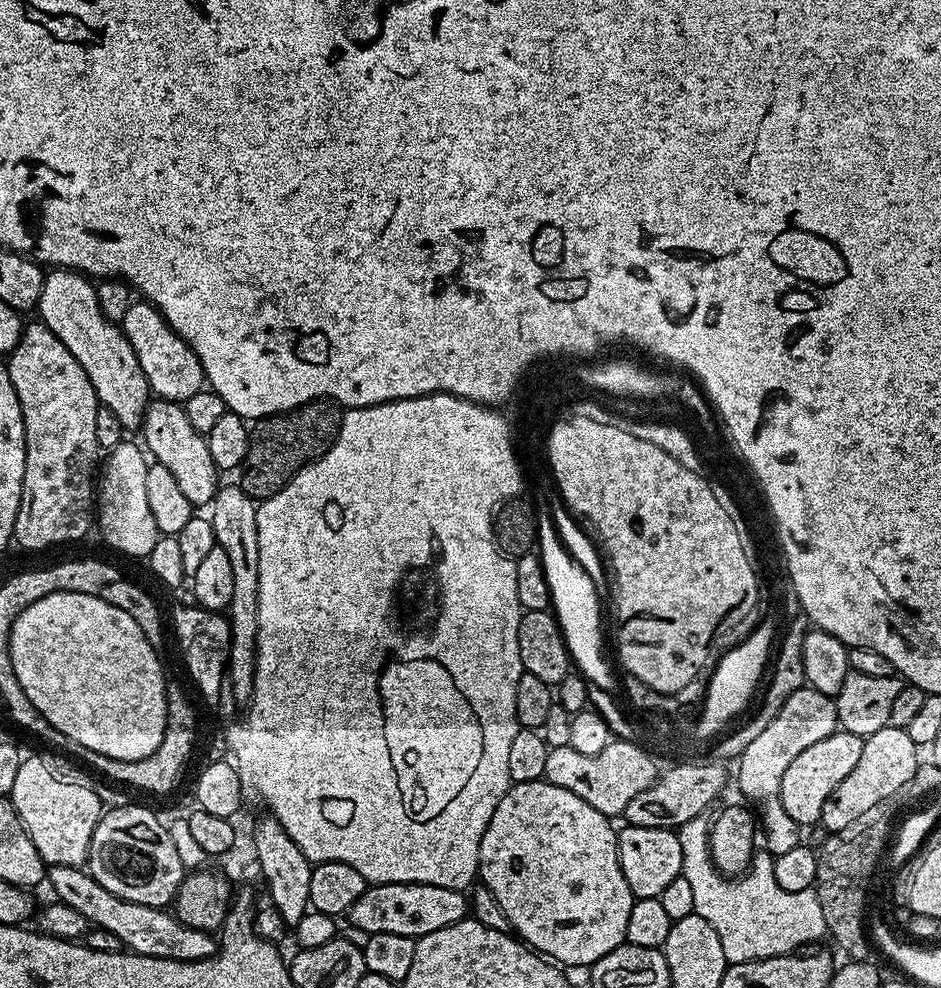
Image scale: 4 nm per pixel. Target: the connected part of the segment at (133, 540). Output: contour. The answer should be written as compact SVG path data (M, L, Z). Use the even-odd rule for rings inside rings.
M121 441L103 457L96 486L96 524L105 542L128 555L146 558L160 537L146 497L148 458L139 443Z

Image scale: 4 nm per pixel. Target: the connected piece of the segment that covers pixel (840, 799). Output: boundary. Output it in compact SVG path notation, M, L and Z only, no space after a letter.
M889 726L878 730L878 734L870 734L865 739L862 754L858 757L854 770L850 770L850 774L846 774L846 778L838 782L834 794L826 798L826 806L822 806L819 823L825 824L829 833L846 830L846 826L854 822L858 814L866 814L870 806L878 806L882 798L890 798L890 794L902 790L906 782L916 780L916 767L920 764L920 756L916 752L919 752L918 745L910 742L910 734L906 728Z

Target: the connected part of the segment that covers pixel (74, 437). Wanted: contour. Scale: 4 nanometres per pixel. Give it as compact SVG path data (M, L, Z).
M25 323L20 345L6 360L10 382L18 394L22 410L26 446L26 470L14 540L17 545L20 543L32 552L80 540L91 528L93 531L94 477L98 472L98 457L102 452L95 434L95 419L101 406L96 399L94 386L90 386L90 378L86 378L86 370L78 366L78 358L74 358L74 354L62 346L60 339L44 323L35 323Z

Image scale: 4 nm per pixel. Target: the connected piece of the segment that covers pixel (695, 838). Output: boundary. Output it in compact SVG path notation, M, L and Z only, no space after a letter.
M704 816L690 818L678 829L682 842L681 876L690 882L694 893L694 913L706 918L722 942L722 954L729 964L745 964L751 960L765 960L771 956L795 953L803 944L825 939L828 927L822 918L822 906L815 891L791 892L782 890L774 878L774 857L767 850L760 850L752 857L743 876L723 876L712 865L708 845L709 821Z

